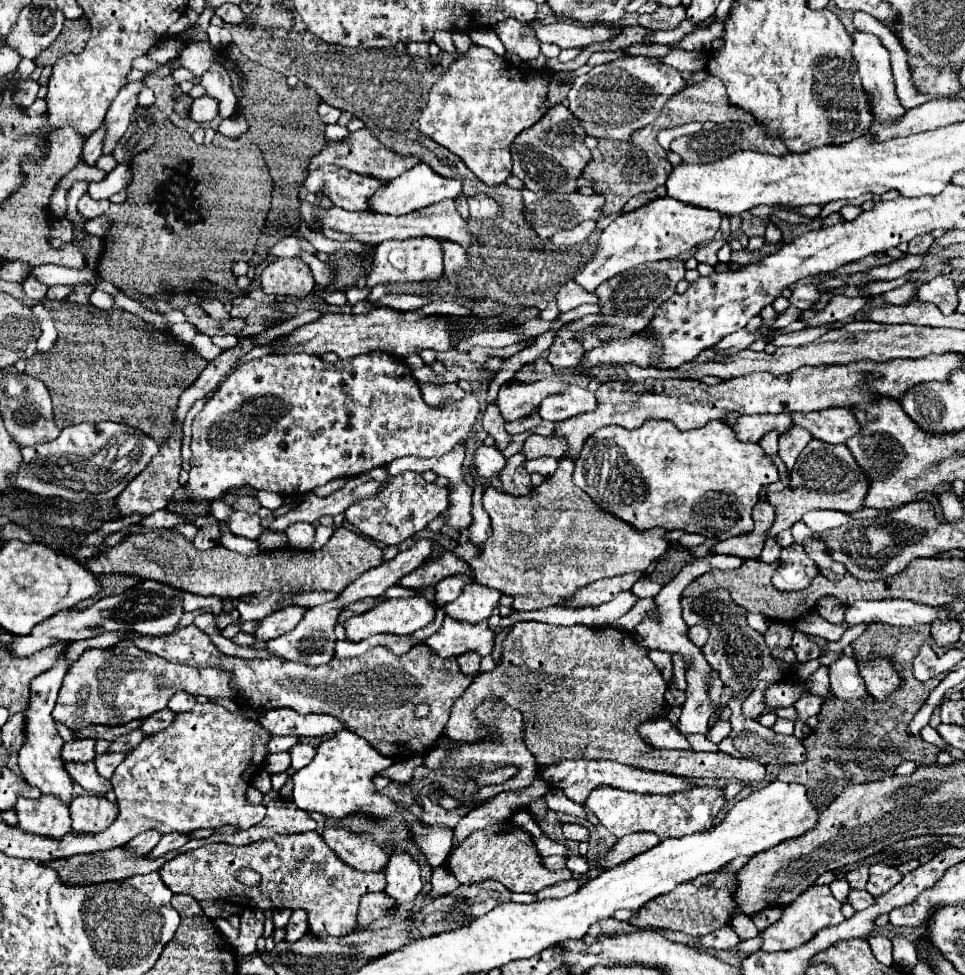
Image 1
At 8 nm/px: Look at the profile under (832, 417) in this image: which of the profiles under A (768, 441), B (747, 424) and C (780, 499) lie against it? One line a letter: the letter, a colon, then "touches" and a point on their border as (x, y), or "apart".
A: apart
B: touches (791, 419)
C: touches (828, 441)

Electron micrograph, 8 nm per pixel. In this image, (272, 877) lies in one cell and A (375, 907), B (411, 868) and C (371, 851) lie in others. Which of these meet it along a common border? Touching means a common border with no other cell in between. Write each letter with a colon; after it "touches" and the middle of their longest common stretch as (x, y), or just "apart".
A: touches (358, 905)
B: touches (385, 881)
C: touches (347, 862)

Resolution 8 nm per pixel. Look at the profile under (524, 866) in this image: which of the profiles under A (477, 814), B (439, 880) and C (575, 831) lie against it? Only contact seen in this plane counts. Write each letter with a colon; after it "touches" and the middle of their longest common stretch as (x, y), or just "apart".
A: touches (479, 829)
B: touches (452, 874)
C: apart

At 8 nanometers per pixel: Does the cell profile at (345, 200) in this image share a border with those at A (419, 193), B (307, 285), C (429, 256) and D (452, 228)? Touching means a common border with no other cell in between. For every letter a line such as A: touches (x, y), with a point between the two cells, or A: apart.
A: touches (371, 196)
B: apart
C: apart
D: touches (349, 210)

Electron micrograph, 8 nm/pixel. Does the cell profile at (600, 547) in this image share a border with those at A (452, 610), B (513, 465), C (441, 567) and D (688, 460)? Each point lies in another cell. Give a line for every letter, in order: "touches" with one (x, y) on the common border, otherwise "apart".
A: touches (488, 586)
B: touches (517, 495)
C: touches (463, 561)
D: touches (609, 512)

